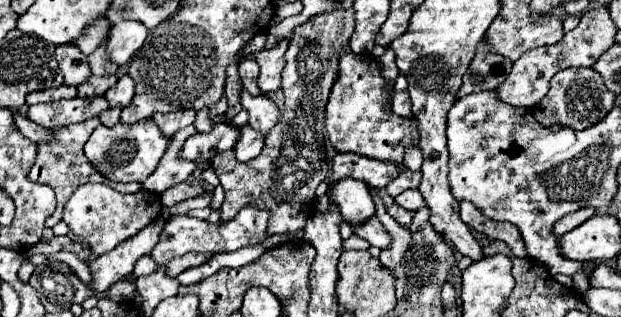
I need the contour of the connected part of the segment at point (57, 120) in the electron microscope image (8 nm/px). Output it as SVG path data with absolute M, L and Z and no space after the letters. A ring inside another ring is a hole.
M71 98L71 100L29 106L27 118L45 128L59 128L59 126L69 126L69 124L77 124L77 122L95 118L101 112L105 112L107 108L109 108L109 104L105 98L95 98L95 102Z

